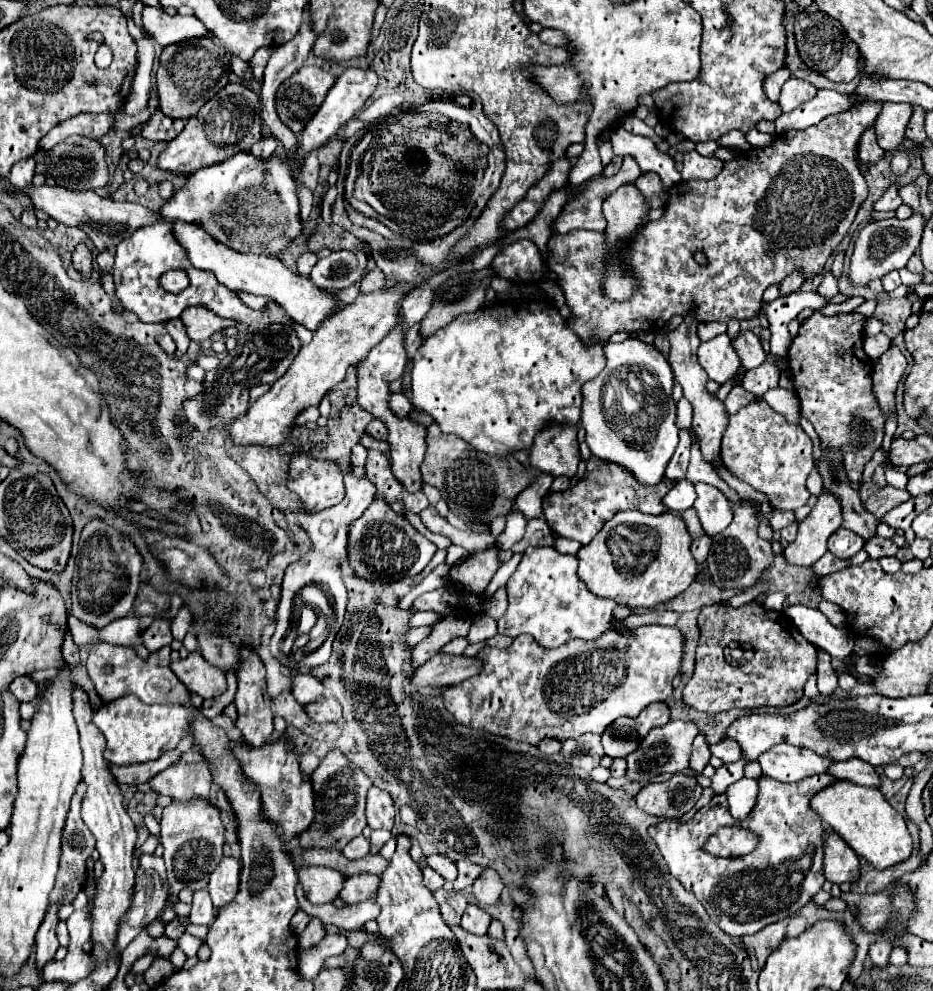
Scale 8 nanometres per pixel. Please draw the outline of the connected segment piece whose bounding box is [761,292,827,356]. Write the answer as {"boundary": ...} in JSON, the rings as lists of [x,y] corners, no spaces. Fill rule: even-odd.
{"boundary":[[[793,292],[789,296],[779,296],[771,302],[761,302],[761,312],[769,322],[771,352],[777,356],[787,356],[787,348],[791,344],[787,324],[803,308],[817,310],[821,306],[827,306],[827,299],[821,298],[817,292]]]}

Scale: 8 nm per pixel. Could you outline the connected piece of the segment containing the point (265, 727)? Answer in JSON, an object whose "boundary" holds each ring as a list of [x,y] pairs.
{"boundary":[[[251,654],[247,660],[239,662],[237,682],[239,682],[239,690],[235,696],[235,706],[237,706],[235,726],[241,730],[243,740],[249,746],[263,746],[273,734],[273,712],[271,712],[271,698],[267,694],[267,684],[265,684],[265,666],[257,654]]]}

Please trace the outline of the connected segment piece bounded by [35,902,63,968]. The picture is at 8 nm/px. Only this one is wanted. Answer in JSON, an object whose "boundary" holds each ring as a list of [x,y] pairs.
{"boundary":[[[51,904],[49,910],[47,910],[47,916],[37,932],[37,938],[35,938],[35,956],[37,956],[37,968],[43,966],[45,962],[49,962],[55,954],[55,950],[59,948],[59,942],[57,942],[57,936],[55,936],[55,930],[57,930],[57,924],[59,924],[59,910],[61,910],[63,904]]]}

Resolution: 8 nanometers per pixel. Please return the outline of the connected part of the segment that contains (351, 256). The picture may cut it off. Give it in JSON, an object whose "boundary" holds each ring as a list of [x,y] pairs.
{"boundary":[[[333,252],[319,260],[311,270],[311,280],[321,290],[343,290],[363,278],[367,270],[367,256],[363,252]]]}

